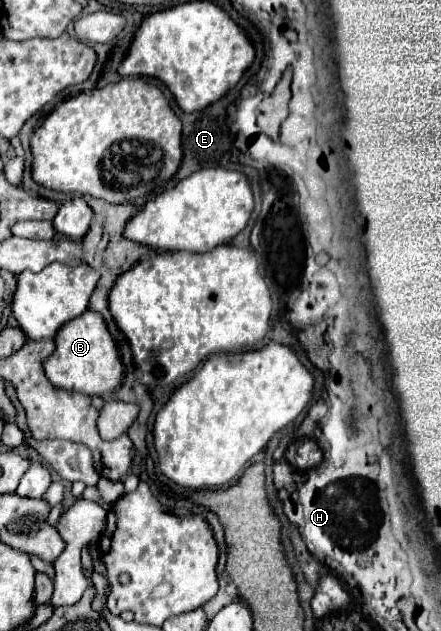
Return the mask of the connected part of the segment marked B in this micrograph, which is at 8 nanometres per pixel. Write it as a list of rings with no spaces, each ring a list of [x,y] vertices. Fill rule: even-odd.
[[[85,310],[79,320],[73,318],[67,326],[59,328],[59,334],[55,334],[55,350],[43,364],[43,370],[55,388],[87,396],[107,396],[123,382],[123,364],[117,346],[103,322],[103,316],[93,310]]]

